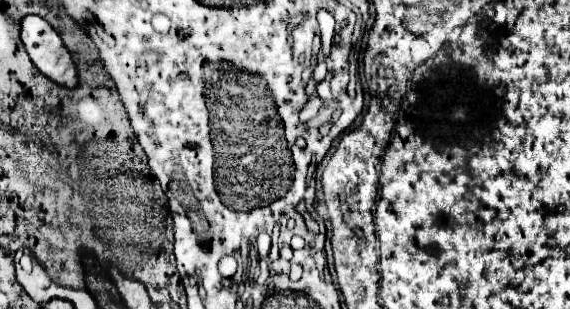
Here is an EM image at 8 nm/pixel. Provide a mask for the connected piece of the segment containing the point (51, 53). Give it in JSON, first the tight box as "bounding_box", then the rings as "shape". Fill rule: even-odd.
{"bounding_box":[21,16,77,88],"shape":[[[25,16],[21,22],[21,40],[31,56],[31,62],[53,82],[75,88],[77,86],[77,66],[63,46],[57,30],[39,16]]]}

